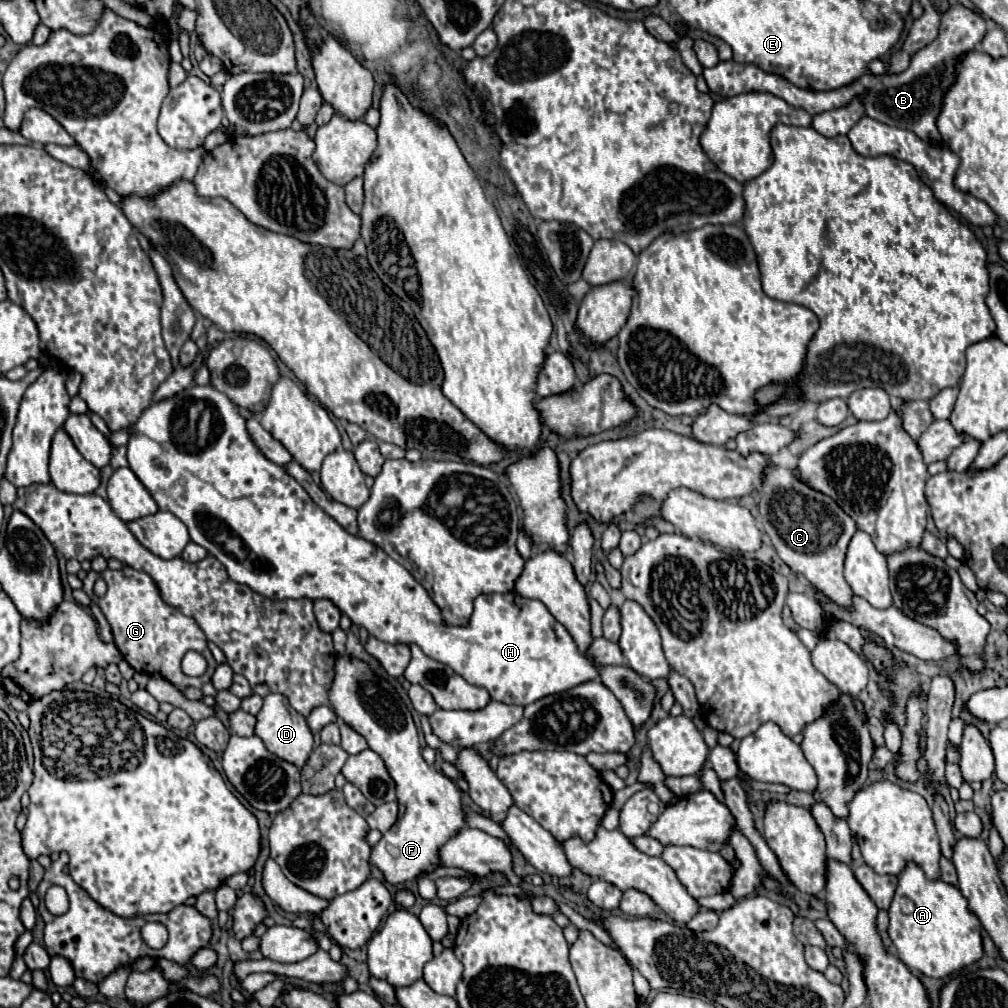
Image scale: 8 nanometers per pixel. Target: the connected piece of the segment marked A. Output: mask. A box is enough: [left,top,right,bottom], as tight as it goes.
[888,862,982,978]

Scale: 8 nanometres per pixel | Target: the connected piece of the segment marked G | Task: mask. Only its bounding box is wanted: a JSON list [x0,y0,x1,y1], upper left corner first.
[82,566,218,690]

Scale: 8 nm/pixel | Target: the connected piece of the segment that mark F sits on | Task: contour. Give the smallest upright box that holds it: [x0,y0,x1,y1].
[330,656,466,884]

